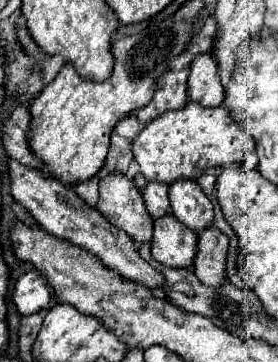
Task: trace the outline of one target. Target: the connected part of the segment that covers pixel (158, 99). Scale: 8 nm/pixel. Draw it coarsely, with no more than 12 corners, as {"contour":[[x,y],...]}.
{"contour":[[190,68],[168,70],[156,94],[138,110],[140,122],[152,122],[186,104]]}

